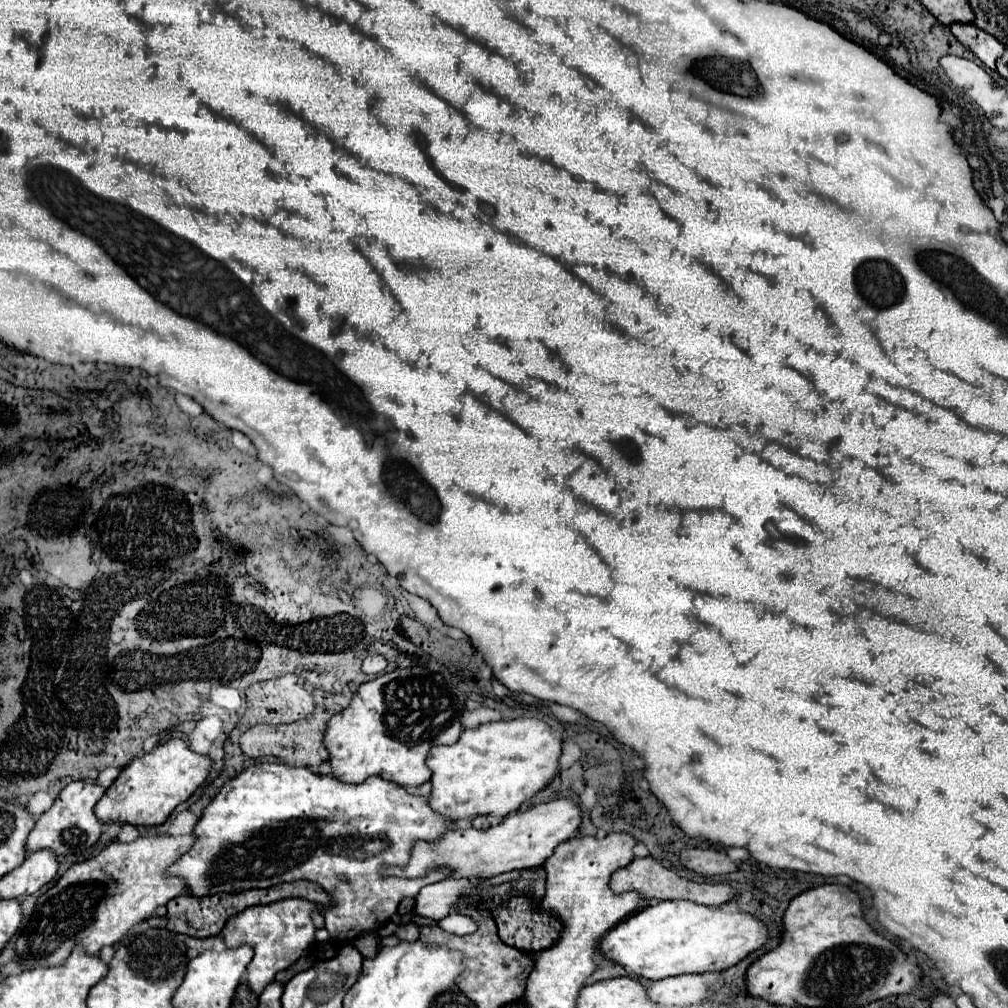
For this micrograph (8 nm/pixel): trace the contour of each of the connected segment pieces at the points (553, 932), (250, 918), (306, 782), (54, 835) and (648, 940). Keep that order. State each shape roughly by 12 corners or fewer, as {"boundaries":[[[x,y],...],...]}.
{"boundaries":[[[524,895],[492,907],[500,939],[524,953],[550,949],[564,927]],[[282,899],[226,921],[248,943],[248,985],[262,993],[314,943],[314,903]],[[286,763],[228,781],[170,865],[194,897],[298,879],[352,943],[456,877],[426,797]],[[92,779],[64,787],[38,817],[28,851],[82,853],[104,827]],[[680,899],[630,915],[600,949],[656,981],[724,971],[764,947],[750,913]]]}

